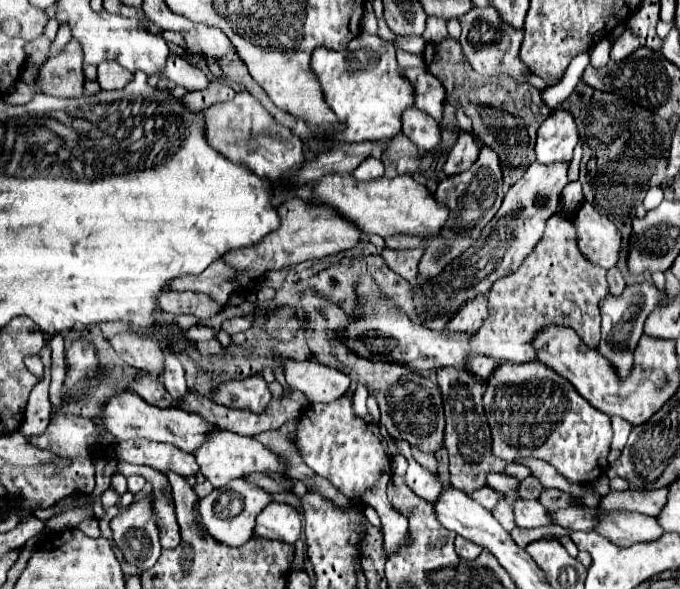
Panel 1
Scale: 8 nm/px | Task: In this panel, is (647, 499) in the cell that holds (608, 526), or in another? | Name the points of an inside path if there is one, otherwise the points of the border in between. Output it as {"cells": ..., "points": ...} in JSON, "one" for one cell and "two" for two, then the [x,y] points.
{"cells":"two","points":[[603,512],[631,511],[638,512],[639,514],[644,514],[657,519]]}

